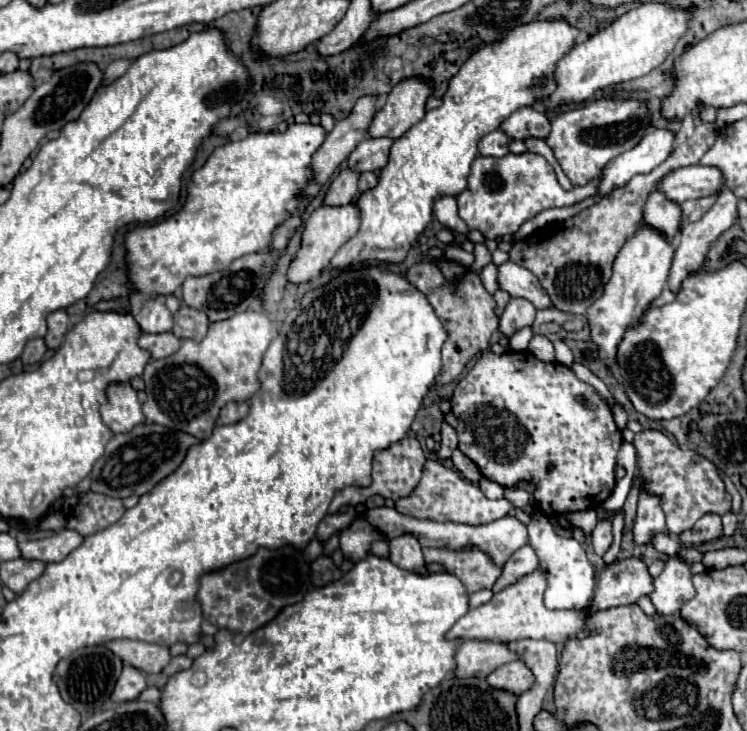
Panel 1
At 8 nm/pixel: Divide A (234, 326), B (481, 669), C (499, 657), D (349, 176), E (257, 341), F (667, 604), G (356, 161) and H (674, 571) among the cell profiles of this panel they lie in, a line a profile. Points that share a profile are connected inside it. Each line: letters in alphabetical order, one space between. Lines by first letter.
A E
B C
D
F H
G

